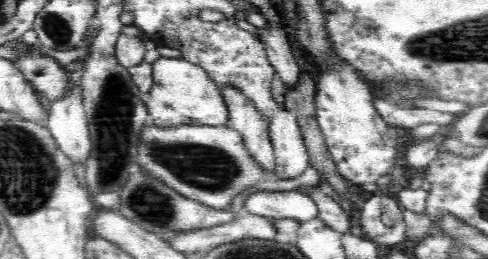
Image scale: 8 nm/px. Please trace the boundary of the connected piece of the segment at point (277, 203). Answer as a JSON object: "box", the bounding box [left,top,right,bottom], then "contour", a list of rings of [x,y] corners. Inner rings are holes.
{"box":[244,191,317,222],"contour":[[[257,191],[245,201],[244,213],[265,216],[271,220],[294,218],[305,222],[316,218],[317,204],[303,191]]]}

